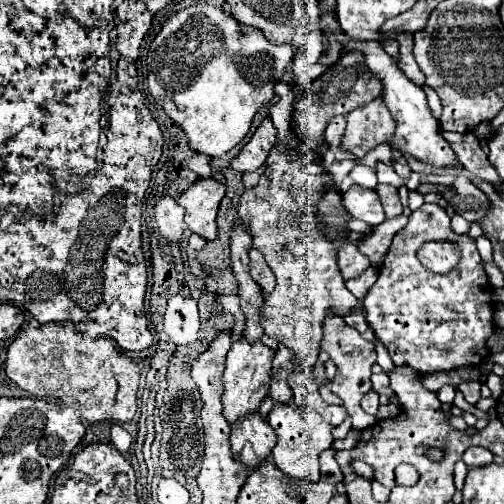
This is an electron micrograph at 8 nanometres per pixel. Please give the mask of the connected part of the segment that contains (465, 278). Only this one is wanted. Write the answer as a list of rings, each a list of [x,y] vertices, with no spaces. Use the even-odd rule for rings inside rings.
[[[422,204],[416,212],[410,214],[408,224],[396,232],[392,238],[390,250],[384,258],[384,264],[378,270],[378,280],[362,300],[364,316],[374,330],[376,338],[388,346],[390,358],[394,364],[408,364],[416,368],[418,374],[438,372],[438,370],[454,370],[460,366],[478,366],[488,358],[486,338],[494,332],[494,306],[492,306],[492,286],[484,268],[480,266],[480,254],[476,250],[476,240],[468,234],[456,234],[450,226],[448,212],[438,204]],[[424,240],[456,240],[462,248],[462,260],[454,272],[448,276],[436,276],[422,268],[416,258],[416,250]]]

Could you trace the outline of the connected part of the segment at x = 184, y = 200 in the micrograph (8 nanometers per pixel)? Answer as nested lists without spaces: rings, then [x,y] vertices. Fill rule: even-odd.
[[[208,178],[196,180],[190,188],[186,188],[176,202],[186,208],[186,226],[200,234],[206,240],[216,238],[216,212],[218,204],[224,198],[226,188],[224,184]]]

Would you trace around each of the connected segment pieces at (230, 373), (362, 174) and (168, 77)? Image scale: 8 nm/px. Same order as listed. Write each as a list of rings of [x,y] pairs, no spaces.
[[[240,336],[232,344],[232,348],[228,350],[226,362],[224,362],[224,372],[222,372],[222,384],[224,384],[222,406],[224,406],[224,416],[228,422],[238,420],[240,416],[246,416],[252,410],[258,410],[262,398],[270,390],[270,370],[272,370],[274,354],[276,350],[268,348],[260,340],[248,342],[244,336]]]
[[[356,164],[352,170],[350,170],[350,178],[358,184],[358,186],[364,186],[364,188],[376,188],[378,180],[376,180],[376,170],[370,168],[370,166],[362,166],[362,164]]]
[[[196,4],[170,16],[150,44],[146,58],[148,88],[168,116],[182,126],[190,148],[216,158],[234,148],[246,136],[254,114],[274,98],[274,86],[288,72],[292,60],[292,44],[272,44],[262,30],[240,24],[232,14],[226,14],[224,8]]]

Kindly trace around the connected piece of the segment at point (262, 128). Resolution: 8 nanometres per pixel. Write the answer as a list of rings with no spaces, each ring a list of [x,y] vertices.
[[[266,118],[254,132],[252,140],[240,150],[240,154],[232,160],[232,168],[238,172],[254,172],[260,166],[264,166],[272,146],[276,144],[276,128]]]

